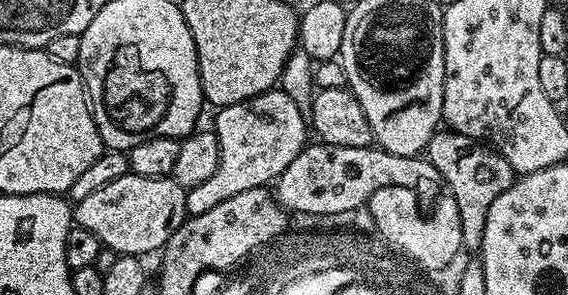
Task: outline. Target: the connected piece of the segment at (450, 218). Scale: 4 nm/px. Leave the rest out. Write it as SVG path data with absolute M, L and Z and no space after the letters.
M386 186L376 190L366 205L366 211L376 232L384 232L392 242L398 242L412 254L416 254L428 266L442 266L456 250L458 236L462 234L461 214L457 203L449 196L436 200L430 220L426 224L418 216L418 196L411 187Z

